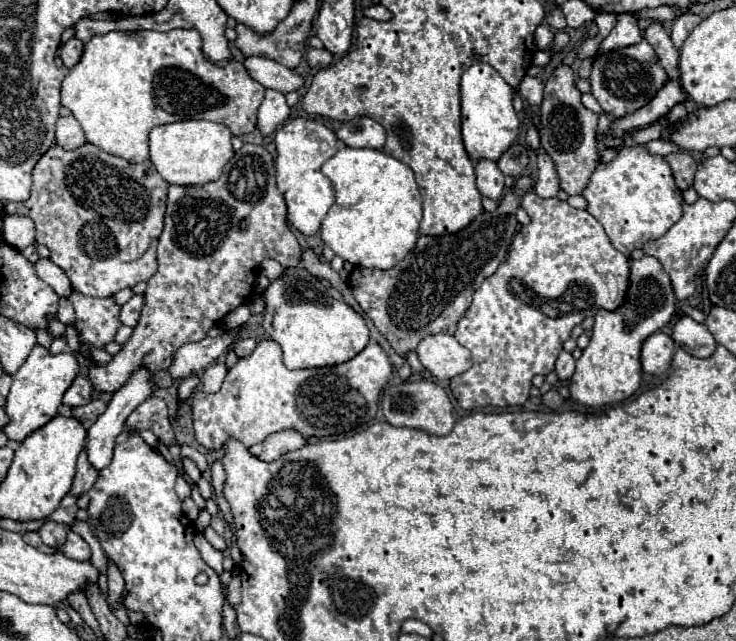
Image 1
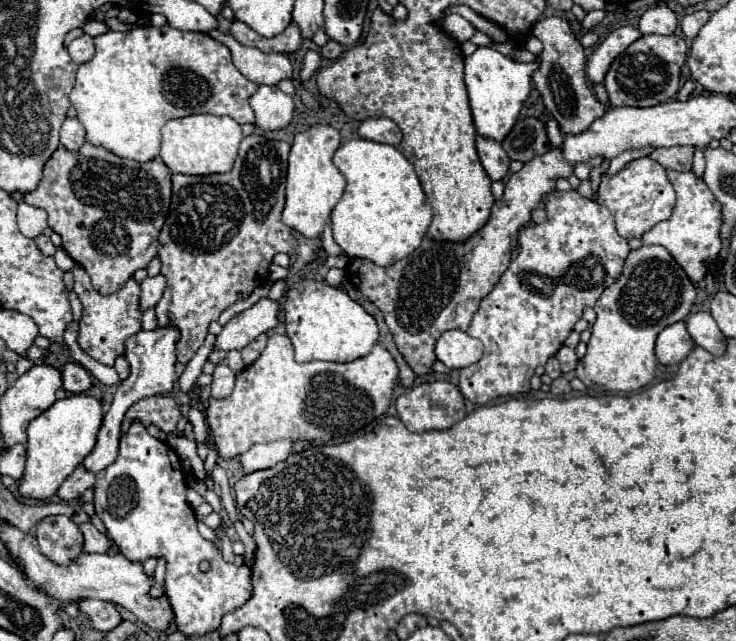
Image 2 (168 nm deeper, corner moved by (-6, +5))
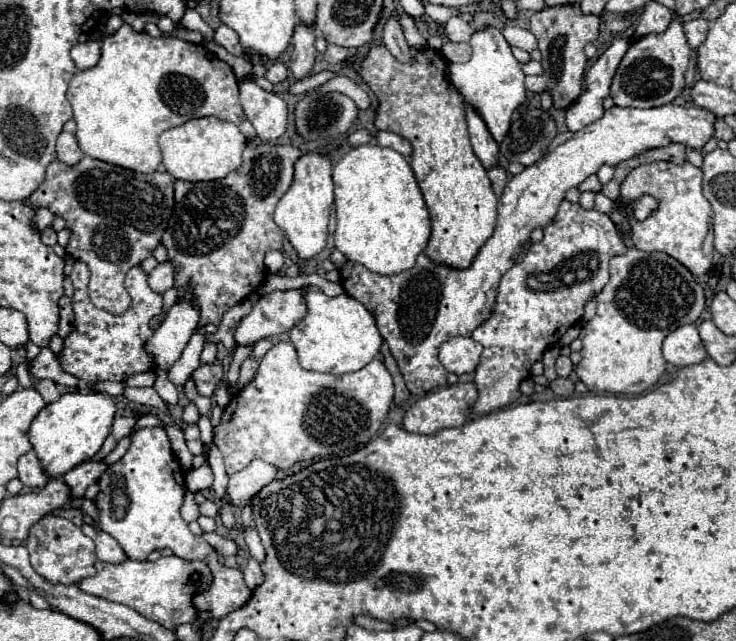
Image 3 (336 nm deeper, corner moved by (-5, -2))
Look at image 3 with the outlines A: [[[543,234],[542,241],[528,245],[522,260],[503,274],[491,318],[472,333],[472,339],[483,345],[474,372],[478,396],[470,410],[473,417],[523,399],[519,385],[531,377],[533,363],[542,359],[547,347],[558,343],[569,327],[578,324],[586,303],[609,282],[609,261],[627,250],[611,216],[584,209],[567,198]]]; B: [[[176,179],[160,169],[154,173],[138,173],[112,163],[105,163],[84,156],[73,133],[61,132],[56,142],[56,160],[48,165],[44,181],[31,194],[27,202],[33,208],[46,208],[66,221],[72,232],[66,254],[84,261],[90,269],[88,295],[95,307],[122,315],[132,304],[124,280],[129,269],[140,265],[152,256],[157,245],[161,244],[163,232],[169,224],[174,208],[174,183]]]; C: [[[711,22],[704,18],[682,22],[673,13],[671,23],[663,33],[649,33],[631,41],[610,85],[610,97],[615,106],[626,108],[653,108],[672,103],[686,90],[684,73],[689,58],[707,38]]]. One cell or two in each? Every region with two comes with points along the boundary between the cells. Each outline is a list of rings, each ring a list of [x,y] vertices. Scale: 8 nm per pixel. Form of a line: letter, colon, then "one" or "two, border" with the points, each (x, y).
A: one
B: two, border (83, 155), (75, 164), (71, 165), (56, 160)
C: two, border (682, 22), (686, 40), (692, 51)

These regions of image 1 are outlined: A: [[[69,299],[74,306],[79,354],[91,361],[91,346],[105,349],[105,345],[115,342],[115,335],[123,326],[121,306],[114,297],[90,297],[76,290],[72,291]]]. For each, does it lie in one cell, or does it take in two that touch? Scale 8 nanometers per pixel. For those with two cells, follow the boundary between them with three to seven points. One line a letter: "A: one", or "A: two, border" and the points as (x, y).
A: one

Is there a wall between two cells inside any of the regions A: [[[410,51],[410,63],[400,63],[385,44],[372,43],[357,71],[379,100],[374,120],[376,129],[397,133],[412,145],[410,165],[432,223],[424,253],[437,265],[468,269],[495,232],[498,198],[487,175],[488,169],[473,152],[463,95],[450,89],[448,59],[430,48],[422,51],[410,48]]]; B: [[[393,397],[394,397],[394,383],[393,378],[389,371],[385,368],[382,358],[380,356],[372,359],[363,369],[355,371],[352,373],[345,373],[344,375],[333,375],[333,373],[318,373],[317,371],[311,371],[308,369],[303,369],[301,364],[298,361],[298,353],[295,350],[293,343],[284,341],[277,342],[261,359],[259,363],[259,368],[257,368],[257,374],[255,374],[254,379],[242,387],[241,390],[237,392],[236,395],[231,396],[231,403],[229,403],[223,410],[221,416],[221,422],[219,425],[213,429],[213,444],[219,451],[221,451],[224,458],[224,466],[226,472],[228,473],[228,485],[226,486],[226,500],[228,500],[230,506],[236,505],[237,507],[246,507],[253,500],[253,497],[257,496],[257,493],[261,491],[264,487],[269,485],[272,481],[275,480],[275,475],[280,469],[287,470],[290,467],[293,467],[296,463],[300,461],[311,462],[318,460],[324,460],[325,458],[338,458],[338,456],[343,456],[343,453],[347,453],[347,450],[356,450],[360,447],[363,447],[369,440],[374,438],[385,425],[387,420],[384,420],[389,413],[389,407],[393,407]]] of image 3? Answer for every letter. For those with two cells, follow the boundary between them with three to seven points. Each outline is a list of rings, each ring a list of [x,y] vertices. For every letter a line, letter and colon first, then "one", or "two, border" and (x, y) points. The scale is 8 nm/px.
A: one
B: two, border (278, 469), (264, 460), (254, 459), (229, 476)

